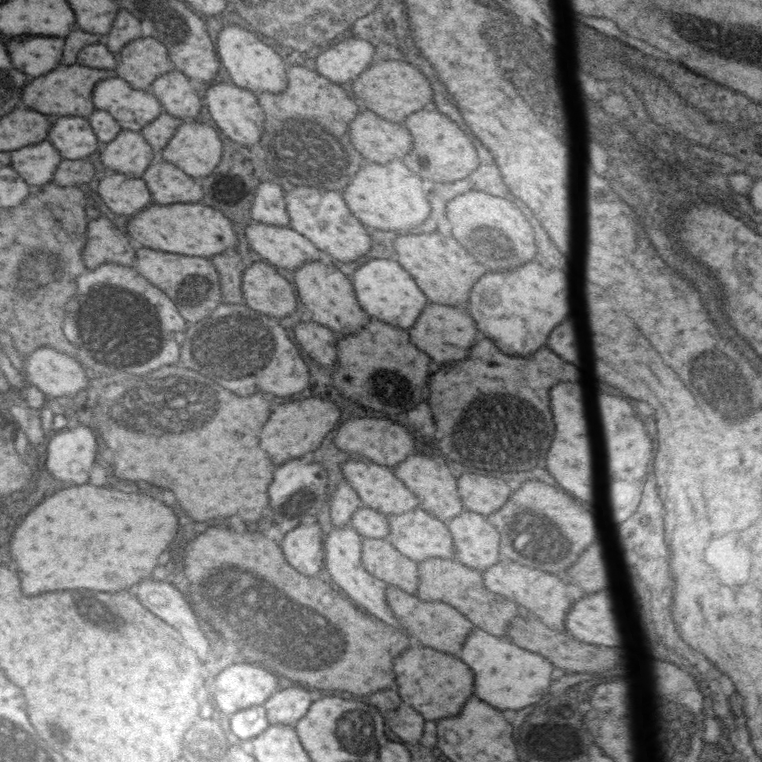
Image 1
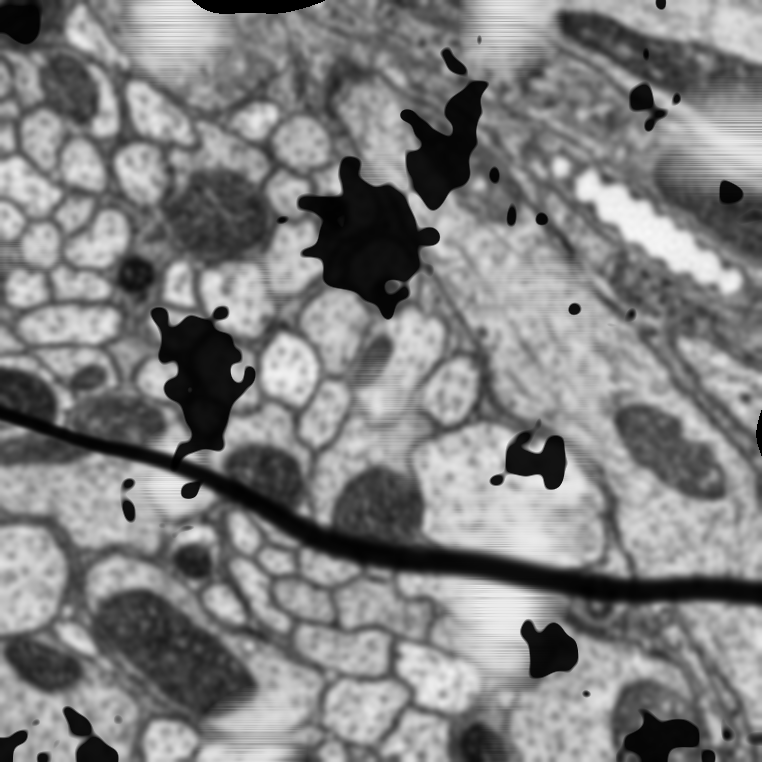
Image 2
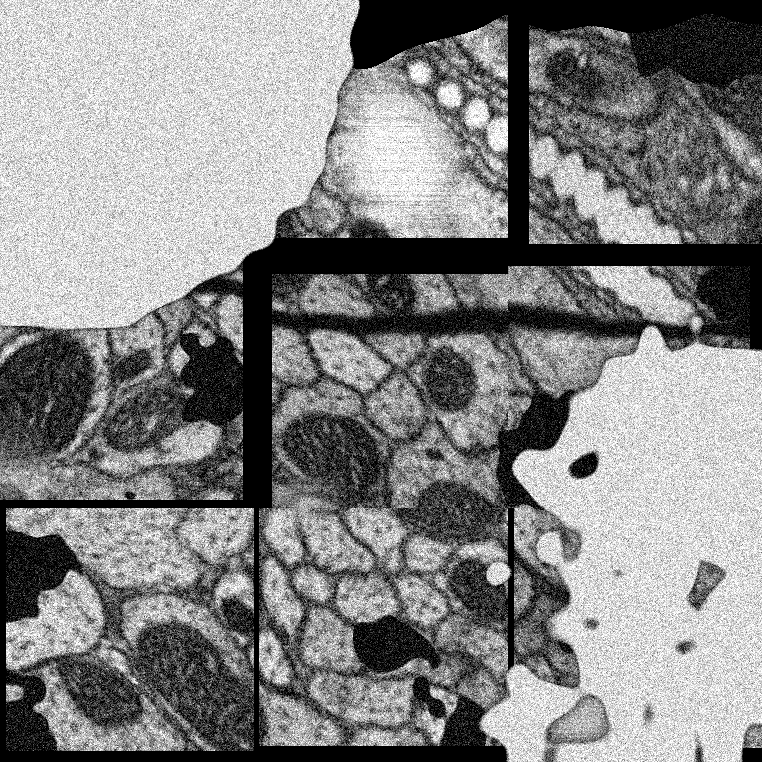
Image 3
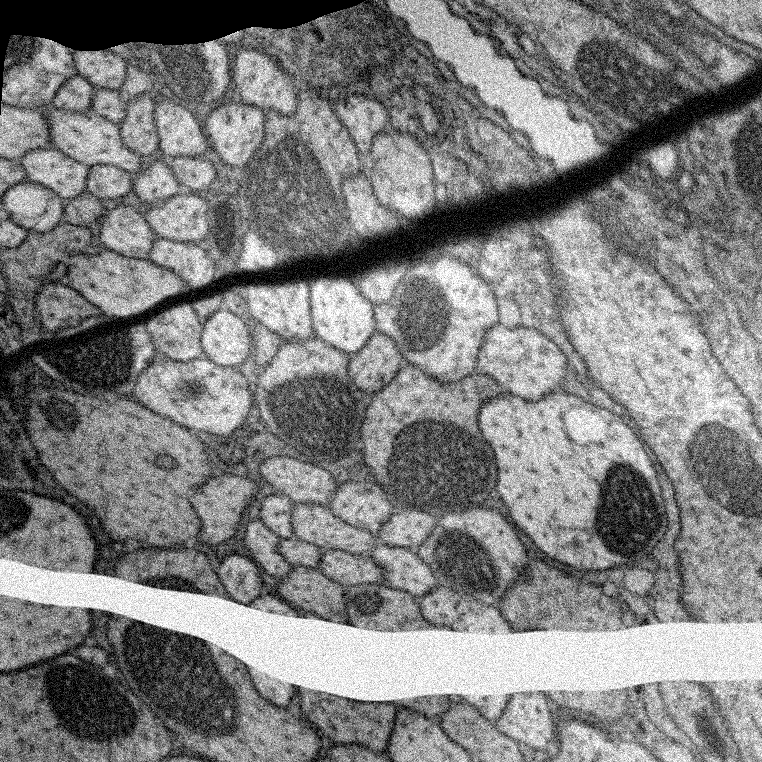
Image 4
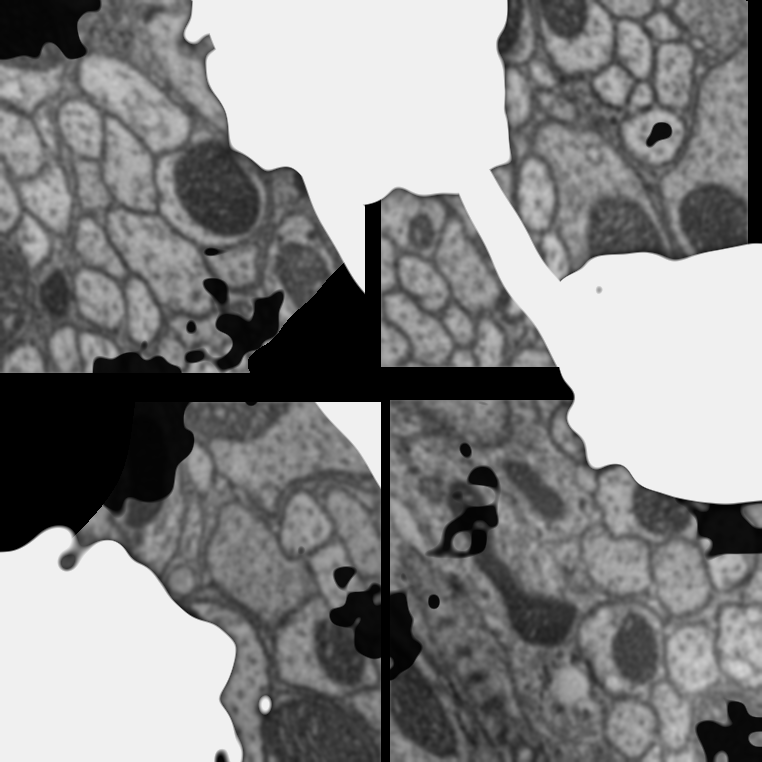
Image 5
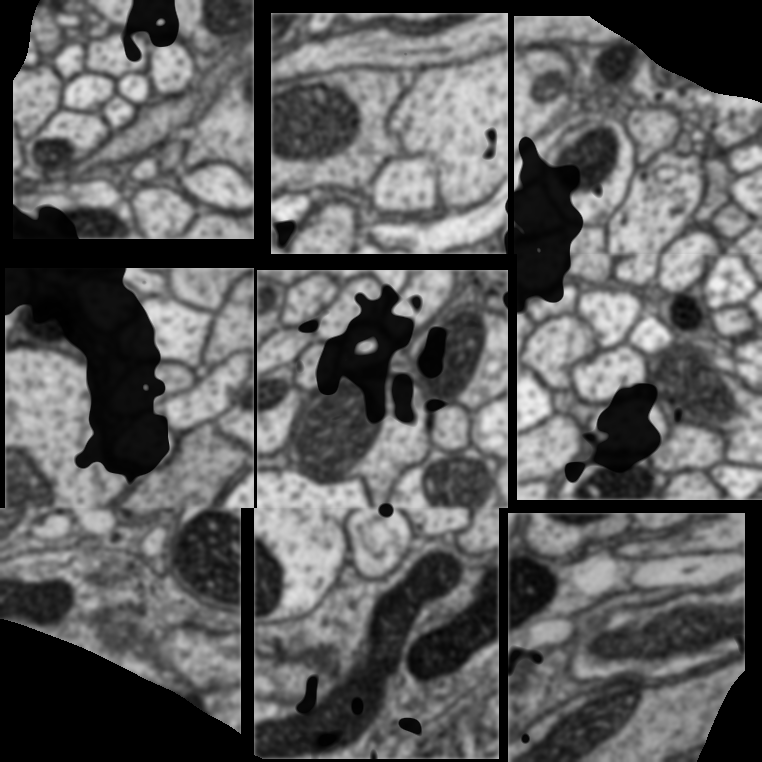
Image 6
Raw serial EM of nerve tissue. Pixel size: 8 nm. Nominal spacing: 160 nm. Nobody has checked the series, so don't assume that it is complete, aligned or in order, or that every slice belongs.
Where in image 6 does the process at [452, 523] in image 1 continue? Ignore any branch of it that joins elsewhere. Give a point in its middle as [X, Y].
[284, 345]

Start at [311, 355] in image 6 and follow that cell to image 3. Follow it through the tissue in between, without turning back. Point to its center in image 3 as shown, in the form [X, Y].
[423, 554]

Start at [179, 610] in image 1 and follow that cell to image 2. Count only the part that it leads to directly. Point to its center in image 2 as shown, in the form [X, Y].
[74, 636]

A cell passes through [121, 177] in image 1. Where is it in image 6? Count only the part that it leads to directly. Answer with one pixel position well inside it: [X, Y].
[695, 248]

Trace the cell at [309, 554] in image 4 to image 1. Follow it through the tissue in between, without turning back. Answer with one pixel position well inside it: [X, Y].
[367, 523]

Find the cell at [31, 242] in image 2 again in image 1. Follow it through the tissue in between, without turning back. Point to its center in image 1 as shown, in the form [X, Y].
[129, 154]

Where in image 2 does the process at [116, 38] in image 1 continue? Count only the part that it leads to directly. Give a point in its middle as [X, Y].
[27, 81]

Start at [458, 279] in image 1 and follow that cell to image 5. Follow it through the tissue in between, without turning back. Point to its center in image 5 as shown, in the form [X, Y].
[683, 584]

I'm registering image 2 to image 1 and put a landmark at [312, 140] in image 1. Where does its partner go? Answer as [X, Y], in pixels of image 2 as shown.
[240, 214]

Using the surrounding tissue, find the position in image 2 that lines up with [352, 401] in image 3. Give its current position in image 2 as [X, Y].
[277, 411]

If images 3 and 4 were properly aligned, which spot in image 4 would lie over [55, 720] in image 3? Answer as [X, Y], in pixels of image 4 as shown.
[36, 720]

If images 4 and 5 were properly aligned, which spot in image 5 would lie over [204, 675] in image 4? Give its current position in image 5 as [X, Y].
[597, 234]

